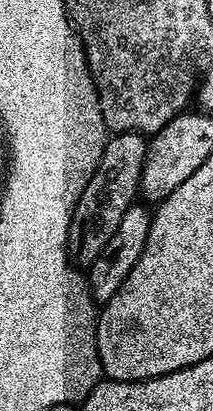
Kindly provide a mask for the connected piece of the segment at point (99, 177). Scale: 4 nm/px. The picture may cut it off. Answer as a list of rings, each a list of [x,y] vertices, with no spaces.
[[[120,131],[108,138],[105,149],[101,153],[101,161],[97,161],[97,169],[93,169],[93,177],[89,177],[89,181],[71,214],[69,233],[67,234],[67,255],[72,264],[91,264],[97,257],[97,253],[101,253],[101,249],[105,249],[109,237],[113,237],[125,209],[129,209],[136,202],[139,195],[139,178],[147,160],[147,145],[148,140],[137,131]]]

